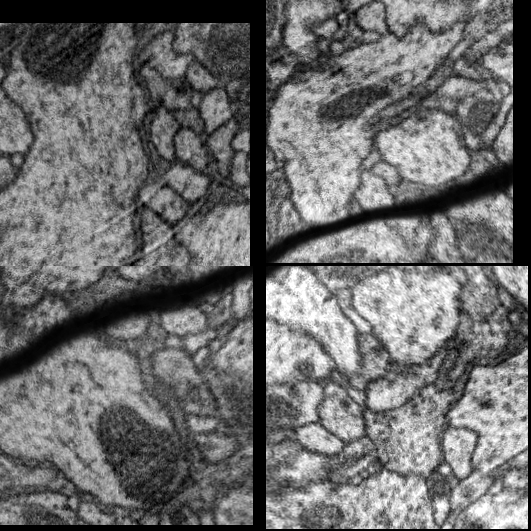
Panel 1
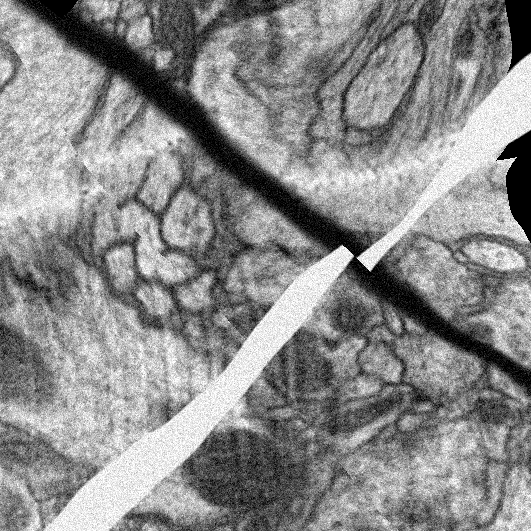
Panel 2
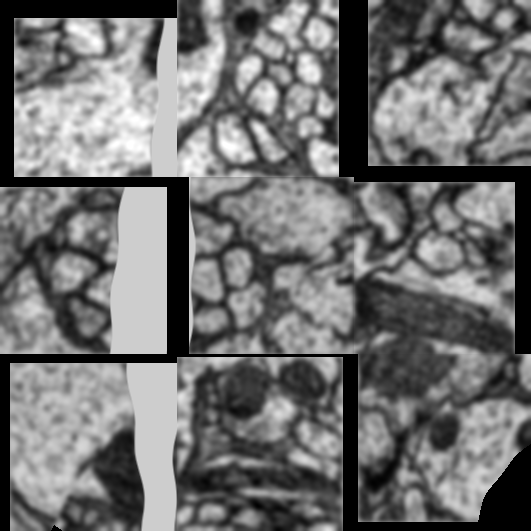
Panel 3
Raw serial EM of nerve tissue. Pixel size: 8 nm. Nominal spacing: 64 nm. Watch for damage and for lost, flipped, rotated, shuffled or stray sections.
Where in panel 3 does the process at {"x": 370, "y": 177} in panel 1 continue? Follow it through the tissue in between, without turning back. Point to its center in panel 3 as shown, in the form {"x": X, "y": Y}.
{"x": 441, "y": 253}

